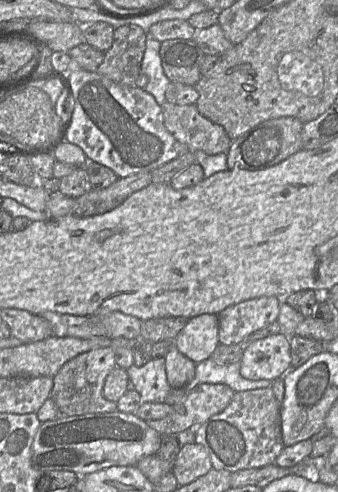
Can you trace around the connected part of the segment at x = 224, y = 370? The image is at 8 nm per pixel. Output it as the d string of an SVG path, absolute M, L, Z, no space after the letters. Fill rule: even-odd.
M209 358L196 364L194 383L225 384L235 392L271 387L277 401L282 404L284 377L285 373L275 380L249 380L240 374L240 362L222 364Z

